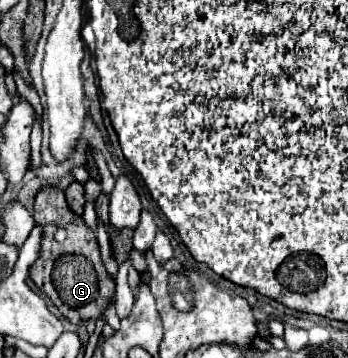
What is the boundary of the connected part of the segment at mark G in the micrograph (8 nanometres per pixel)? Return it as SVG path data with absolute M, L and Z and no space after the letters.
M42 187L34 203L34 219L44 229L42 255L30 267L30 279L40 291L44 291L60 313L72 323L86 319L100 319L114 297L114 279L108 275L96 233L84 225L84 221L68 207L64 191L58 187Z

